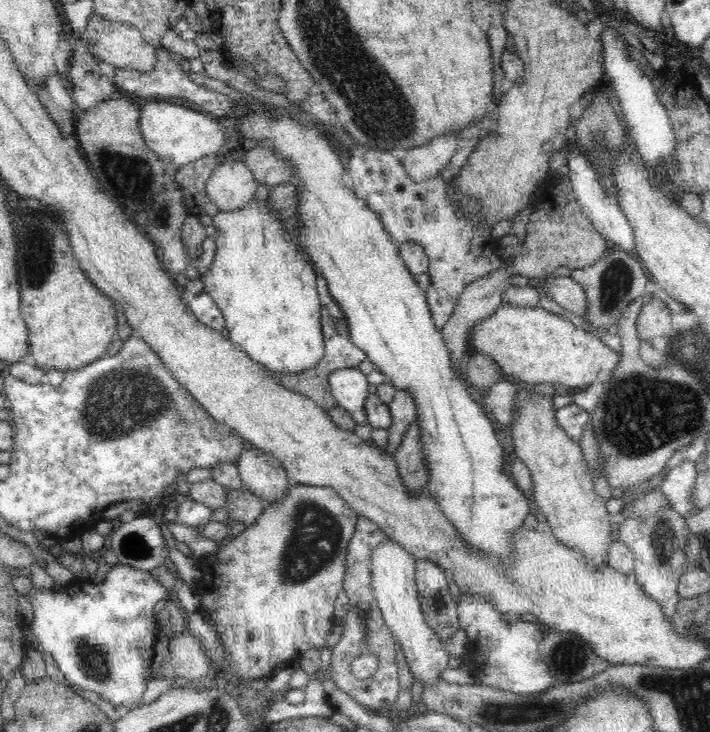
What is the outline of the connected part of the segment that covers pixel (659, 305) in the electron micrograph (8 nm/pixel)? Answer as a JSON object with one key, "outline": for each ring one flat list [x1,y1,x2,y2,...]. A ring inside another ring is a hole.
{"outline":[[645,295,642,310,637,318,637,337,639,340,652,342,658,336,668,340,671,346,674,329,672,328,672,313,660,298]]}

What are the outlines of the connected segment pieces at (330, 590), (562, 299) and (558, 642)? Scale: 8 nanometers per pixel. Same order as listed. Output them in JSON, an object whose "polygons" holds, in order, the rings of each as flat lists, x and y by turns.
{"polygons":[[[289,484,284,499,278,499,276,503,266,505,260,518,252,526,246,527,236,538,217,544,216,551,206,557,198,559,203,576,197,580,195,589,202,597,202,612,208,618,208,623,216,626,220,632,220,641,226,651,226,662,212,660,215,673,238,673,246,678,259,679,272,673,276,665,287,661,298,661,300,656,310,648,324,647,326,636,334,624,334,602,338,598,338,592,343,588,344,574,346,574,347,546,355,533,356,521,359,515,336,493,332,487,326,486,302,486,301,484]],[[571,276,543,278,541,286,547,296,558,306,562,306,576,315,585,316,587,302,584,289]],[[570,632,543,633,538,654,558,683,580,682,609,667,609,662,600,658,588,641]]]}

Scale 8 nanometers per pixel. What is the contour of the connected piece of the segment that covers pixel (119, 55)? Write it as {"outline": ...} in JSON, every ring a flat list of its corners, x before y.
{"outline":[[93,11,90,16,90,23,80,34,80,40,88,45,88,53,93,54,98,60,112,64,115,68,140,71,153,70,153,67,156,66,156,53,153,52,153,47,144,41,143,36,136,28,128,25,128,23,104,19,96,11]]}

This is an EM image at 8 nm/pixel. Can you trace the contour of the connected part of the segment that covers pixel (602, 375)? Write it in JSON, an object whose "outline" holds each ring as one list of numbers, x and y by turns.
{"outline":[[502,303,496,312,474,326,469,336,469,352,490,355,505,374,530,384,552,384,575,390,592,382,608,382,621,357,592,332,541,306,519,307]]}

